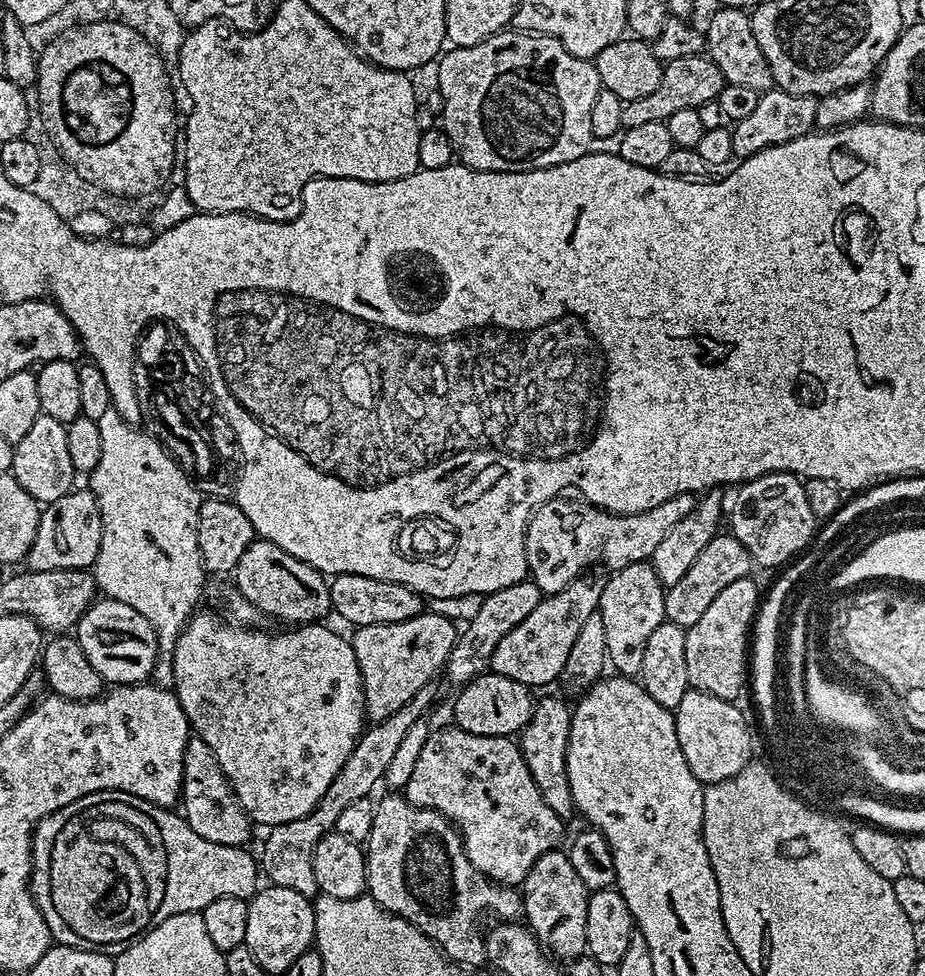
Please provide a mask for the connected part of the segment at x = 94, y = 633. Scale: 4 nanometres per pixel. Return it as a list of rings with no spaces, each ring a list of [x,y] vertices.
[[[97,599],[80,616],[74,635],[90,666],[94,666],[109,685],[142,684],[151,677],[158,654],[155,628],[125,602]]]

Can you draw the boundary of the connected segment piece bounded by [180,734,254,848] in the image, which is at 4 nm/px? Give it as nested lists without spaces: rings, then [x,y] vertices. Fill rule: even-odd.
[[[189,735],[182,770],[184,773],[180,800],[182,805],[184,804],[182,815],[190,830],[222,846],[239,848],[247,845],[247,840],[252,836],[252,828],[254,829],[253,821],[248,819],[243,806],[236,801],[236,795],[232,793],[232,787],[226,774],[222,772],[222,766],[218,766],[218,758],[214,758],[214,750],[210,750],[210,746],[206,746],[206,742],[202,742],[198,735]]]

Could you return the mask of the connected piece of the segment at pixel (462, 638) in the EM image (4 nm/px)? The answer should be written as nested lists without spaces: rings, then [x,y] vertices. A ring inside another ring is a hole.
[[[530,578],[514,582],[514,586],[502,586],[502,590],[487,593],[478,614],[474,614],[474,618],[463,625],[454,650],[450,650],[446,665],[449,682],[456,684],[455,686],[463,686],[470,683],[474,677],[489,671],[498,642],[502,642],[502,638],[506,638],[506,634],[510,634],[510,630],[514,630],[518,622],[524,621],[541,599],[540,587]]]

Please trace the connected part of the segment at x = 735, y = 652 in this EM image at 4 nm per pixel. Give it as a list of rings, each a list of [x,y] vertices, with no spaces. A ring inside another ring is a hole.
[[[755,579],[730,582],[702,618],[686,630],[686,674],[688,687],[714,694],[723,700],[739,701],[740,691],[745,691],[749,679],[750,633],[753,620],[760,607],[762,592],[756,589]]]

